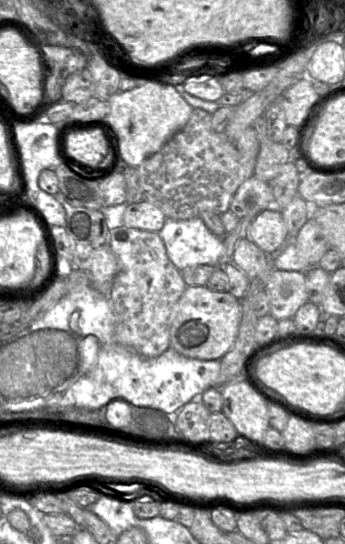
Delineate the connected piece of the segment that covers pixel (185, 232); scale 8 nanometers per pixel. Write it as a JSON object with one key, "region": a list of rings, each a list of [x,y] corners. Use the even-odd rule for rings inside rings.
{"region":[[[199,217],[167,219],[158,232],[170,261],[180,271],[196,265],[218,265],[223,241]]]}

